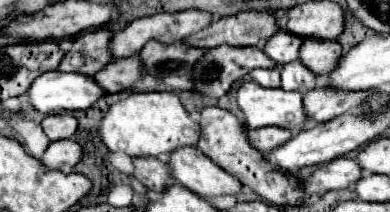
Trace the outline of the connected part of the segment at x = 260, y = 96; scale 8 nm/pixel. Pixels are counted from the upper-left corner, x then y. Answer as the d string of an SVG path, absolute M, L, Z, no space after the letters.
M244 80L238 88L238 106L242 110L242 124L246 128L294 128L306 122L302 110L302 96L298 92L284 92L280 88L264 88L252 80Z

